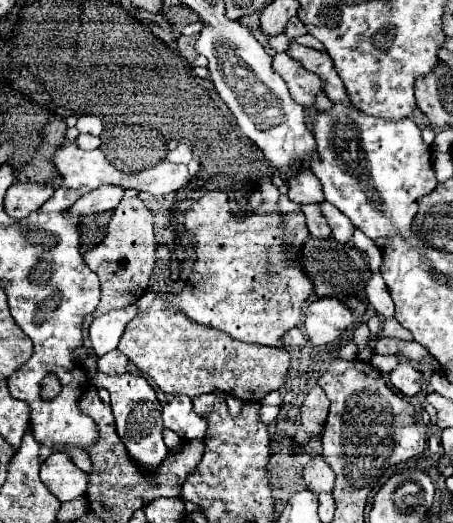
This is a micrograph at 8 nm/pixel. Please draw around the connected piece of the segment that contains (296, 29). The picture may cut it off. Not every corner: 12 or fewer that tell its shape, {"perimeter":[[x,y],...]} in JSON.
{"perimeter":[[297,17],[287,23],[289,39],[305,35],[307,29]]}

